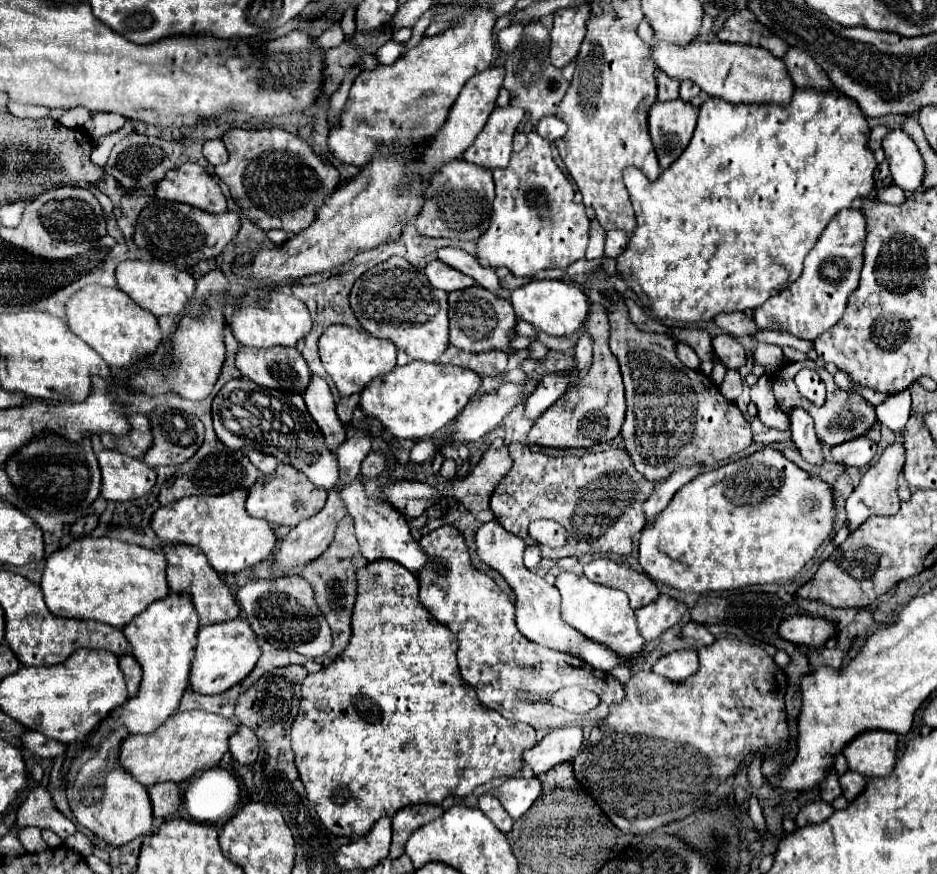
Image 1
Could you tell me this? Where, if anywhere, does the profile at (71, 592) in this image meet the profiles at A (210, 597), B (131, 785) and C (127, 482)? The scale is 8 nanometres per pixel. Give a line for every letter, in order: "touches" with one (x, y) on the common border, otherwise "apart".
A: touches (165, 570)
B: touches (144, 610)
C: apart

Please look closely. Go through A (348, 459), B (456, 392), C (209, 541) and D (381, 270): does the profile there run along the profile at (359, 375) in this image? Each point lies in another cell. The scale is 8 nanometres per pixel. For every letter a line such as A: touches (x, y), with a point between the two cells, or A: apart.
A: apart
B: touches (377, 377)
C: apart
D: touches (380, 337)

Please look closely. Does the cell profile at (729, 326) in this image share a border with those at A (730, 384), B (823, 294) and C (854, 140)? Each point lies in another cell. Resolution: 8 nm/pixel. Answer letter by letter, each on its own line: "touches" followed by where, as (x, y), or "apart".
A: apart
B: touches (756, 323)
C: touches (727, 313)

